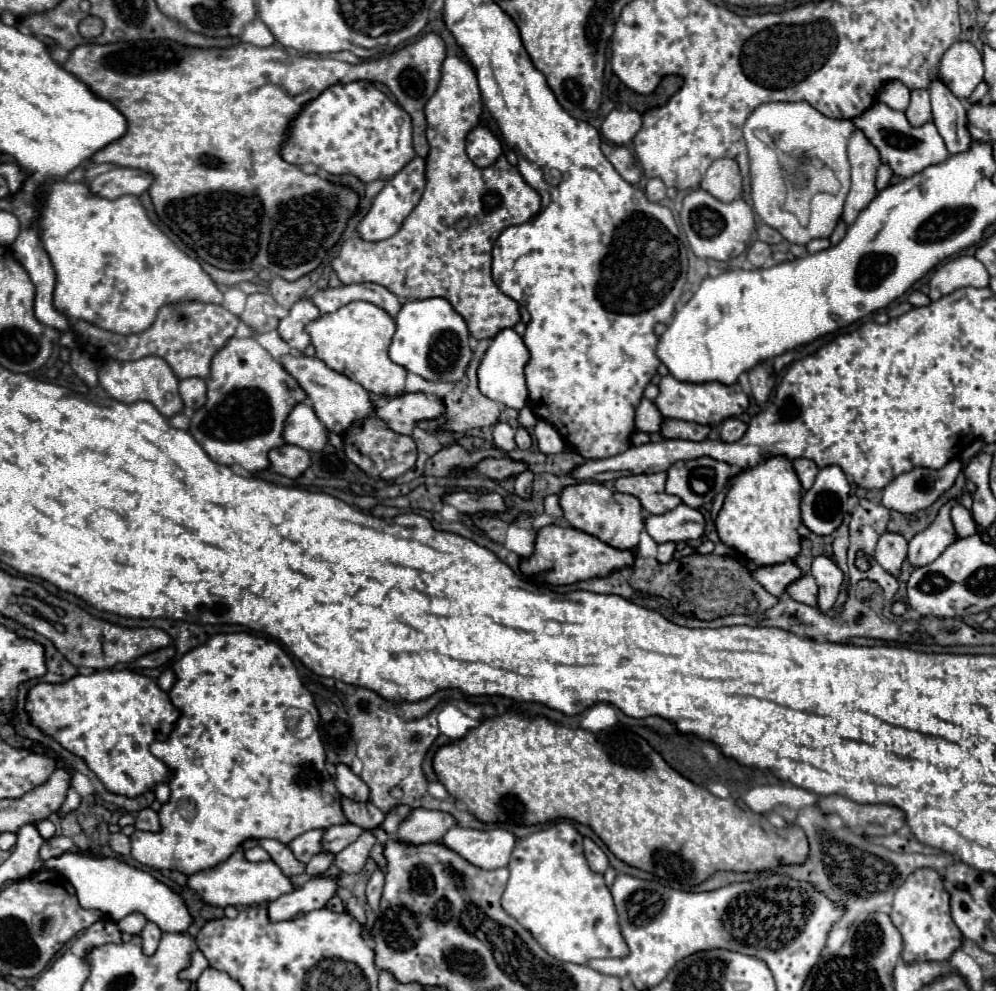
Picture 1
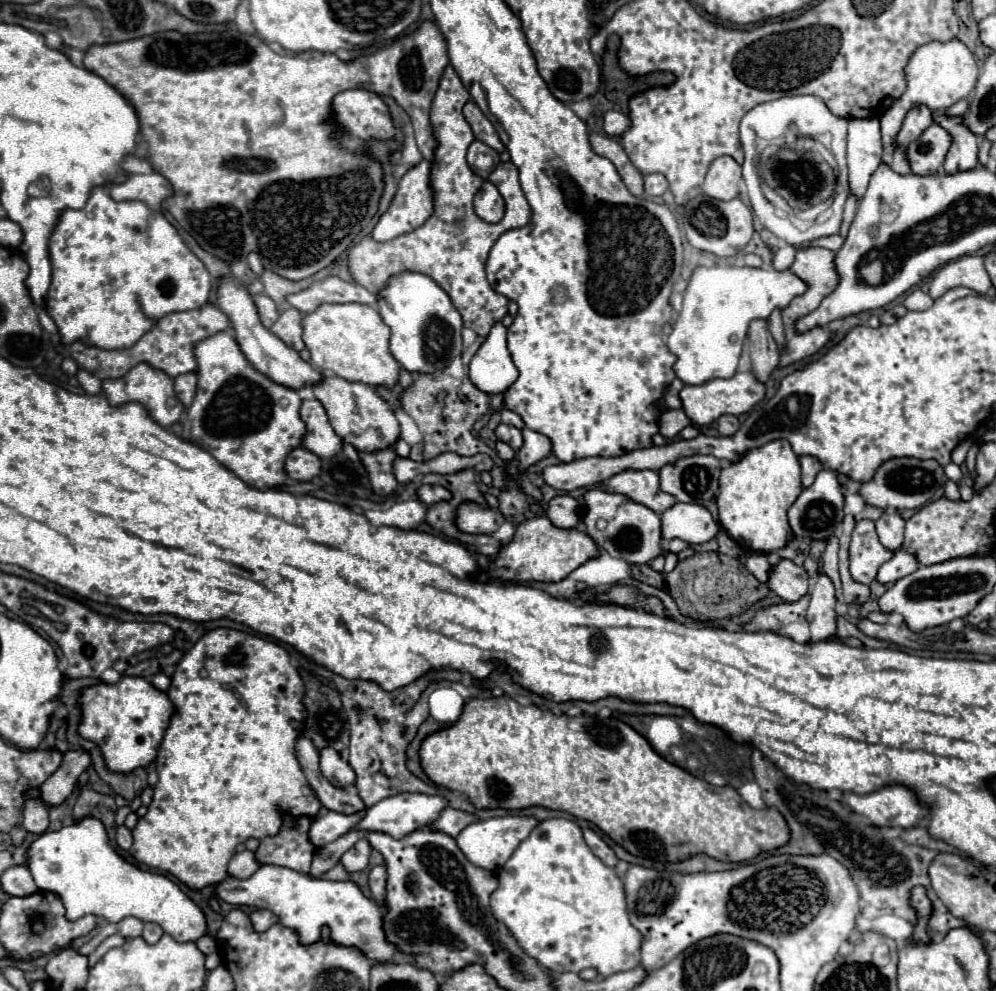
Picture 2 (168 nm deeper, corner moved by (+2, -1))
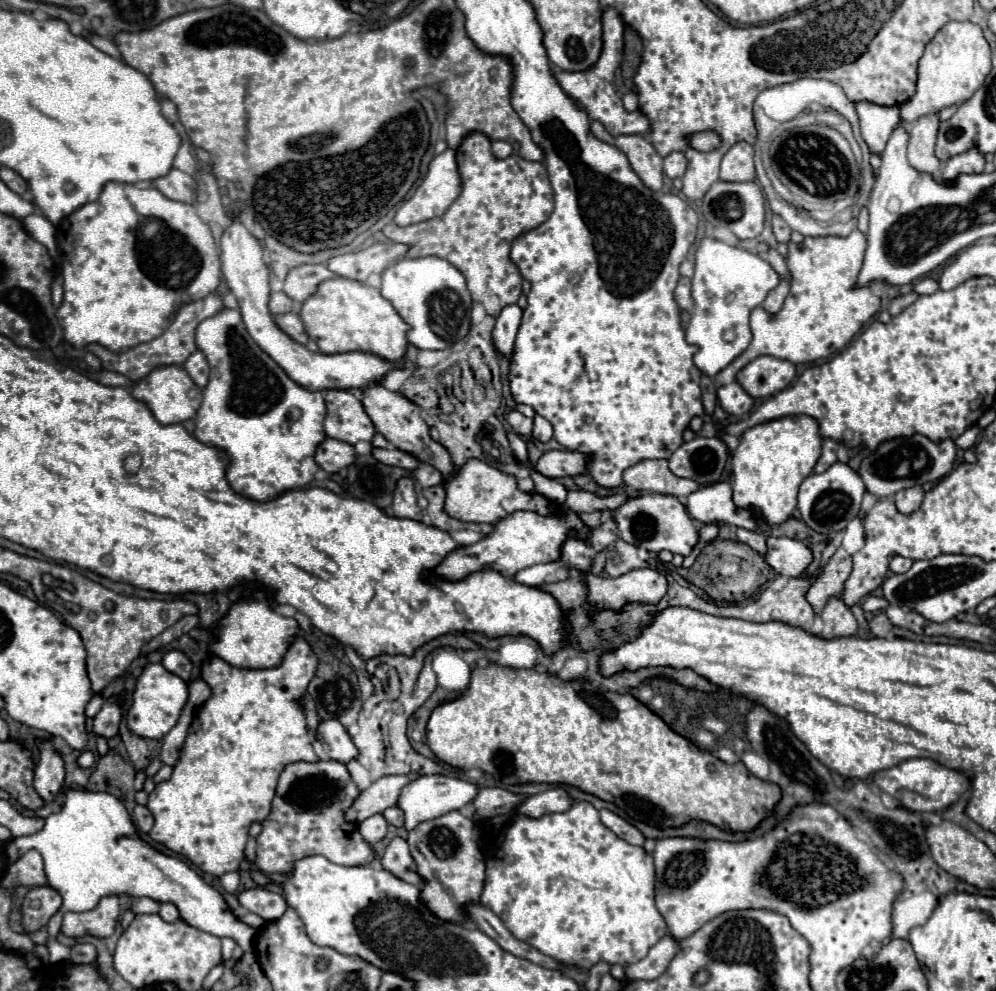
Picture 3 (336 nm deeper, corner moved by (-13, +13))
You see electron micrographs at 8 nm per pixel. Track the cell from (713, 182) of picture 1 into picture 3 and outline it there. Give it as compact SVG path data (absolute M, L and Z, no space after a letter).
M748 142L734 144L722 158L720 180L726 182L750 182L754 180L754 148Z

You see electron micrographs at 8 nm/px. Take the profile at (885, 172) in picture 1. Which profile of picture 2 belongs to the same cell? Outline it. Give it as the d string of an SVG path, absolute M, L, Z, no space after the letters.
M957 38L941 44L941 42L931 42L921 46L913 58L909 60L909 66L905 68L907 72L907 90L905 94L895 100L889 110L881 116L881 136L883 136L883 162L889 164L893 160L891 154L891 142L897 136L897 132L901 130L901 124L905 120L905 114L911 106L915 104L927 104L929 108L949 108L953 106L957 100L967 98L975 84L977 84L977 76L979 76L979 68L977 68L977 60L973 56L973 52Z

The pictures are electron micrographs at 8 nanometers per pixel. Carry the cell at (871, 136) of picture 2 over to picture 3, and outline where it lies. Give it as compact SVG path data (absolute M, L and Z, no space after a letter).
M856 102L856 112L858 112L862 138L866 140L870 152L882 154L884 144L892 134L892 128L896 128L900 120L899 107Z

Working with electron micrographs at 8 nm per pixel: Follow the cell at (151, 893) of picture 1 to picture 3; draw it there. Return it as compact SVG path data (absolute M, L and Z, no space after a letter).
M66 788L64 796L62 810L50 814L40 832L18 837L6 845L6 856L15 861L28 850L38 850L44 860L50 888L62 896L60 910L48 922L50 938L46 946L52 964L68 962L70 956L70 948L54 938L60 932L62 914L70 910L92 910L100 898L110 894L128 894L134 898L148 896L156 902L172 902L180 910L180 916L194 928L212 932L218 938L232 938L244 952L252 950L258 930L240 922L232 910L228 912L224 896L208 886L184 860L166 856L144 842L138 836L128 810L116 796L74 788Z

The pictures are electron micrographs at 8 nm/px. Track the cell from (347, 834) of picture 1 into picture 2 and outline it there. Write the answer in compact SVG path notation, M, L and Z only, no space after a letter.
M397 794L391 798L385 798L381 802L377 802L377 806L367 808L365 816L353 826L353 830L371 830L371 832L383 832L389 834L393 838L403 838L405 834L423 828L427 824L431 824L439 812L447 806L445 798L441 796L427 796L427 794Z

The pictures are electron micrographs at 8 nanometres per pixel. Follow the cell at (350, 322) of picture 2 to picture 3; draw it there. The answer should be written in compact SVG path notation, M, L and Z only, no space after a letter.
M330 278L318 284L316 292L302 302L298 310L306 334L318 344L322 354L340 354L340 352L372 352L384 356L386 360L400 360L406 352L408 324L400 320L400 314L388 304L386 298L372 286L366 286L348 278Z

